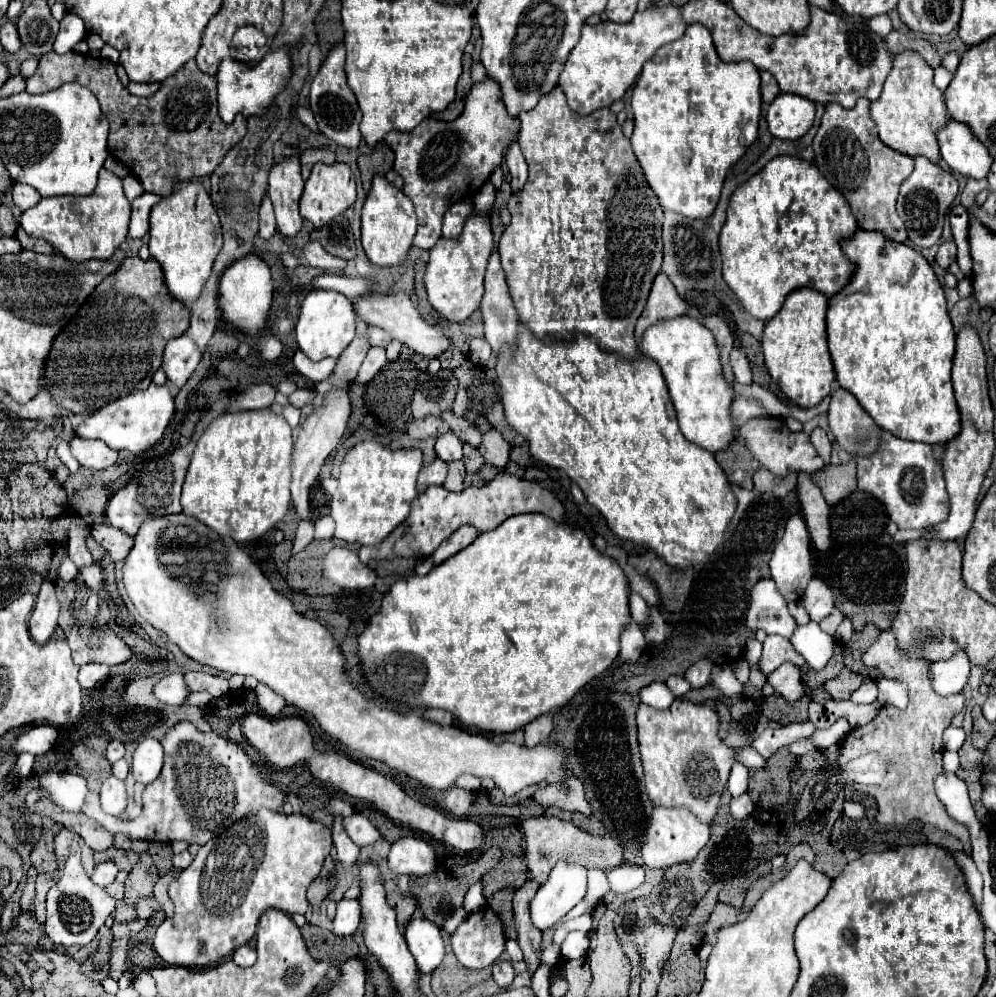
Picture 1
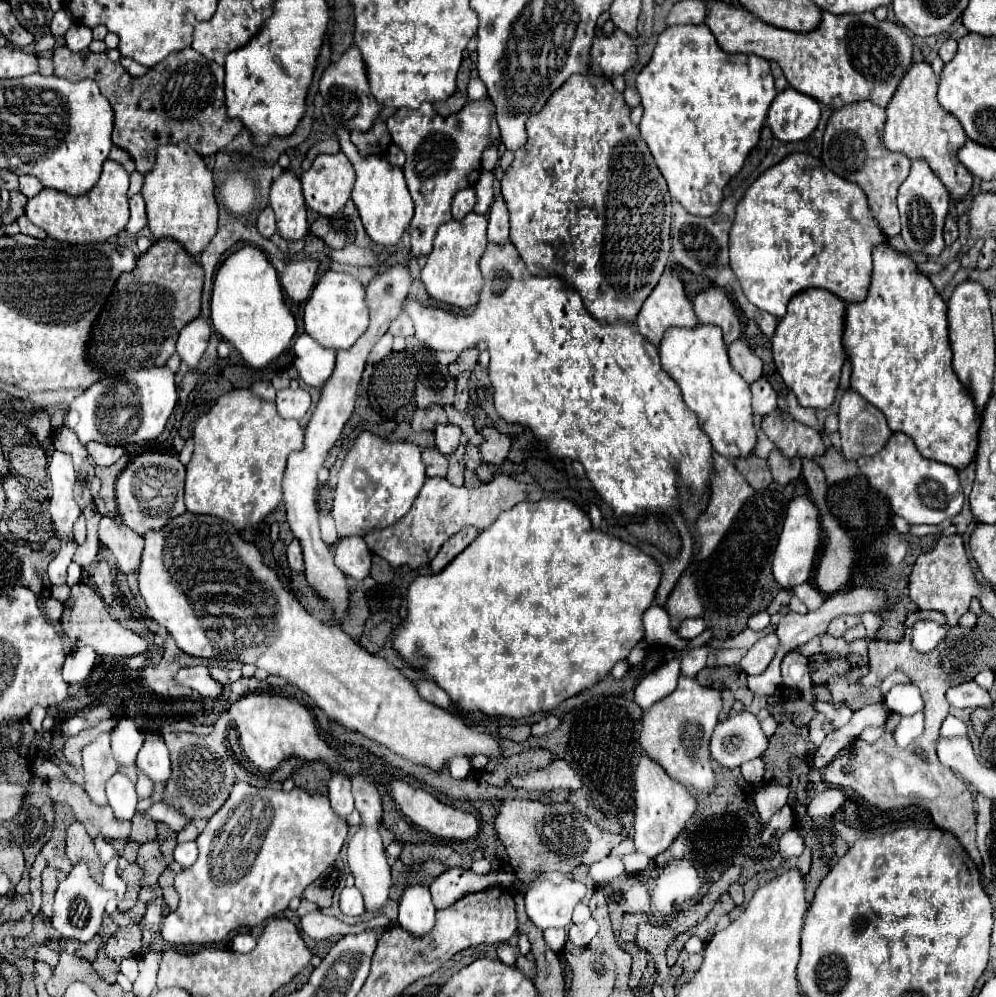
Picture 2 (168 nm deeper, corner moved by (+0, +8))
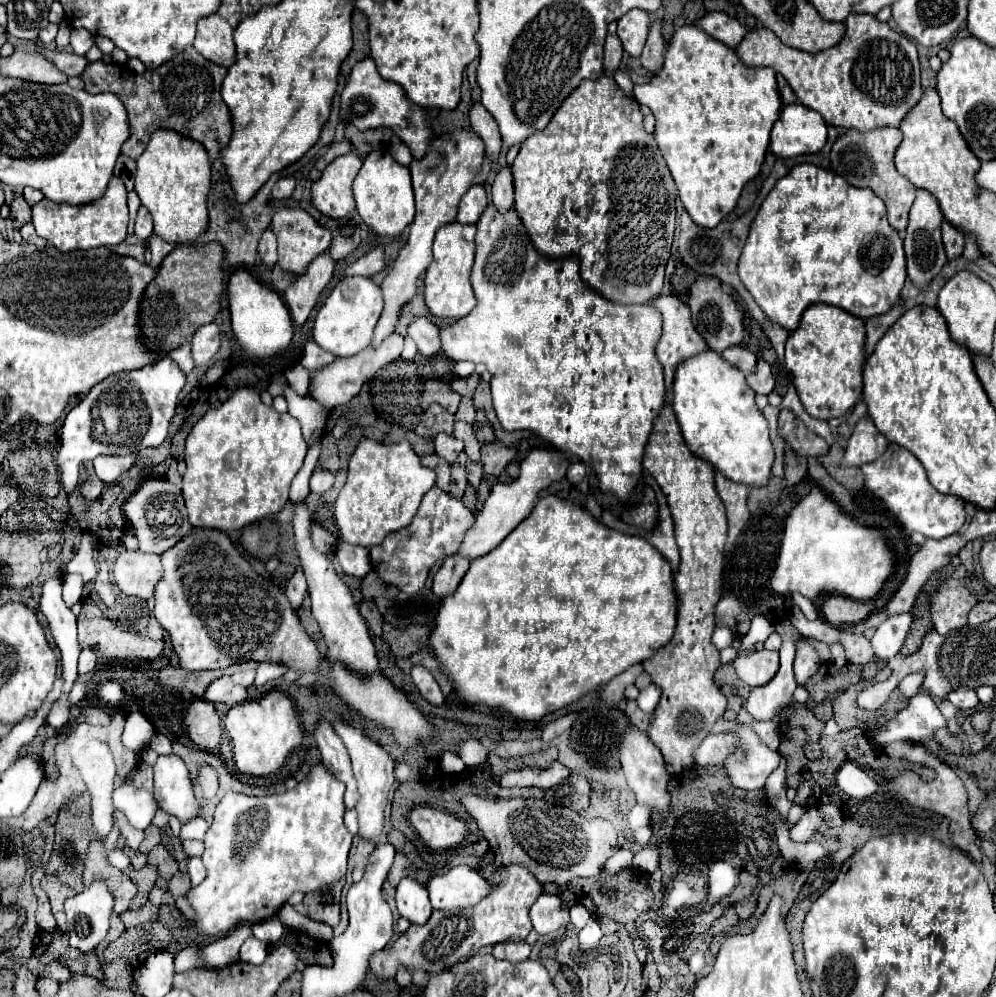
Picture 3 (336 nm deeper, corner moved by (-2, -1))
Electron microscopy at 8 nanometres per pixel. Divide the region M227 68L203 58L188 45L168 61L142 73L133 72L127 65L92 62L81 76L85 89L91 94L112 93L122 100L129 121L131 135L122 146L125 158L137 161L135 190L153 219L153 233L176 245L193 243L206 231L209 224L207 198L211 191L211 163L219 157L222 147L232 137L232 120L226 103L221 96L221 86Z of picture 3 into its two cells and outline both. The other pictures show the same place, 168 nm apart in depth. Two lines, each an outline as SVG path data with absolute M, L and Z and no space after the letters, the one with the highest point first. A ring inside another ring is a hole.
M188 45L161 66L144 69L142 73L133 72L127 65L96 61L87 66L81 78L91 94L116 94L126 107L131 135L122 146L121 154L125 158L137 161L156 130L171 129L202 143L213 162L232 137L230 112L221 96L226 74L226 67L203 58L193 45Z
M158 129L144 152L137 158L135 190L153 219L153 233L176 245L193 243L209 224L207 198L211 191L211 158L204 145L179 134L177 130Z

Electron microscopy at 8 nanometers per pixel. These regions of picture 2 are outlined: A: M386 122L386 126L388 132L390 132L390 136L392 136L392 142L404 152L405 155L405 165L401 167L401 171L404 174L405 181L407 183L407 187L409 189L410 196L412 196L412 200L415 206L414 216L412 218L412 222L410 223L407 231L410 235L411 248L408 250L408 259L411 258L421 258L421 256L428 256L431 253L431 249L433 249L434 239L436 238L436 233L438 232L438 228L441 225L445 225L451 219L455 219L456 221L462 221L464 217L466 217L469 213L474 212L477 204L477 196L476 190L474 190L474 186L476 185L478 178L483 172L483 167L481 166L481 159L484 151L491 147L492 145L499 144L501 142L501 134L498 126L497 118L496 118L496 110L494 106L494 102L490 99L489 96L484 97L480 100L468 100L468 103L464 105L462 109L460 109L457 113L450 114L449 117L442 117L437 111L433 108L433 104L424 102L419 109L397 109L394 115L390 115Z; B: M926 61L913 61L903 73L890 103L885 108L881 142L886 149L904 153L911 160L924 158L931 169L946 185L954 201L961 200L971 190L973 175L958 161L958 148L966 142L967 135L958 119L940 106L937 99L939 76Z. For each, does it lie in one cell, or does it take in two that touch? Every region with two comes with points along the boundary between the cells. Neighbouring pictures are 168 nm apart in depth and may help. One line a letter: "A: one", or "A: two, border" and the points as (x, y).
A: two, border (472, 188), (467, 186), (460, 189), (451, 199), (450, 214), (453, 218)
B: one

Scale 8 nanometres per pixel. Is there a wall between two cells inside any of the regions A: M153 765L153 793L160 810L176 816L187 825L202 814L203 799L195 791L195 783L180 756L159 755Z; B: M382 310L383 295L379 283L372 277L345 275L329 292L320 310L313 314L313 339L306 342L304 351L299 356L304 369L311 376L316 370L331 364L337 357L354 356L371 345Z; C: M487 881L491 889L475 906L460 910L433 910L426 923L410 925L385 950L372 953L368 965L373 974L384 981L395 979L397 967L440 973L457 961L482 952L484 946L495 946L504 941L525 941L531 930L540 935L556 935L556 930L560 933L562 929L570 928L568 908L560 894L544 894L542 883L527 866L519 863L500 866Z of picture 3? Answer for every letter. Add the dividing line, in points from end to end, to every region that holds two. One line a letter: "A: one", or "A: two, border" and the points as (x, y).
A: one
B: two, border (312, 339), (323, 349), (337, 356)
C: two, border (542, 892), (528, 911), (533, 929)

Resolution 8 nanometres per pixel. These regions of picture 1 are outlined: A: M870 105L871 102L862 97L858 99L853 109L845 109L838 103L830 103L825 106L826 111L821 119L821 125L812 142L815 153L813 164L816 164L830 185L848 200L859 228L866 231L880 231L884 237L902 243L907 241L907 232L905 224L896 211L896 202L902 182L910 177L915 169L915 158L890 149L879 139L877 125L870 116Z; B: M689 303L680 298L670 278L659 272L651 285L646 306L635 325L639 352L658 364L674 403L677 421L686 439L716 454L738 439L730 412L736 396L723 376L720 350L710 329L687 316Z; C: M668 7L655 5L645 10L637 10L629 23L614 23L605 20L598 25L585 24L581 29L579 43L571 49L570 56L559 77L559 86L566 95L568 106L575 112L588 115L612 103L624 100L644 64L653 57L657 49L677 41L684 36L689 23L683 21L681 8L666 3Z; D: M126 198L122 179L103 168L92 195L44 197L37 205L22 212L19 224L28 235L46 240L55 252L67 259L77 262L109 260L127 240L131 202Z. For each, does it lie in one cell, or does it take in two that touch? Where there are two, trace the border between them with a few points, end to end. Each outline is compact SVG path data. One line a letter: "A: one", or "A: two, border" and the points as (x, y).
A: one
B: two, border (686, 316), (682, 315), (658, 320), (643, 333), (639, 344)
C: one
D: one

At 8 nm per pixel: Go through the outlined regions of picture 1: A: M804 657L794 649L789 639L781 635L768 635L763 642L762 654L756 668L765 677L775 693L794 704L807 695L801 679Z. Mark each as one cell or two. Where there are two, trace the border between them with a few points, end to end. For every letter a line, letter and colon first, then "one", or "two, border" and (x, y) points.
A: two, border (800, 668), (792, 662), (783, 662), (765, 678)

